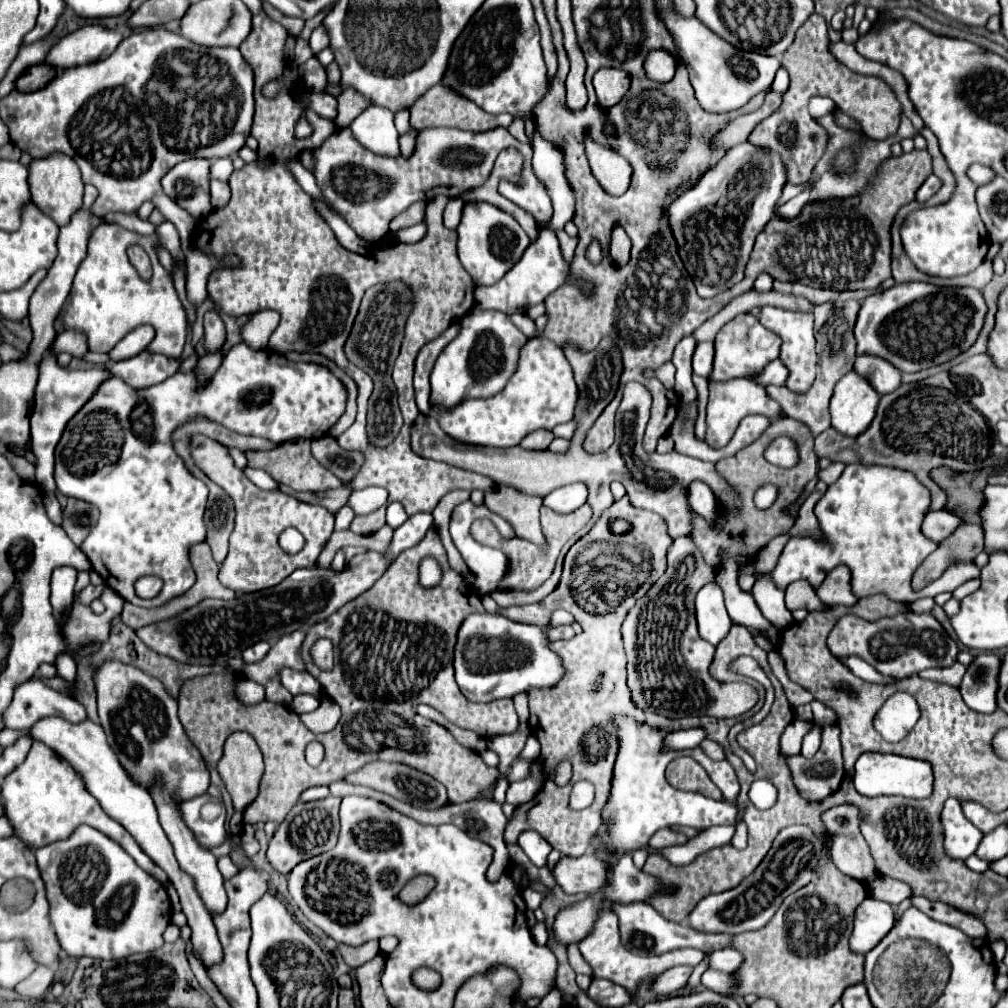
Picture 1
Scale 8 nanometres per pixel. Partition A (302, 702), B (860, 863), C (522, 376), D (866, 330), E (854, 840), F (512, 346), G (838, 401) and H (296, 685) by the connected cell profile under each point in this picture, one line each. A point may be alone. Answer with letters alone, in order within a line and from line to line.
A
B E
C
D
F
G
H

